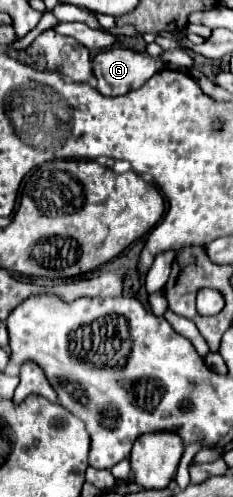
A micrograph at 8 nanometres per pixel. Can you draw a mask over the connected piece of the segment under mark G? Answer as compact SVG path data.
M125 48L103 50L93 60L93 74L103 96L123 96L133 88L141 88L141 84L163 68L161 60Z

